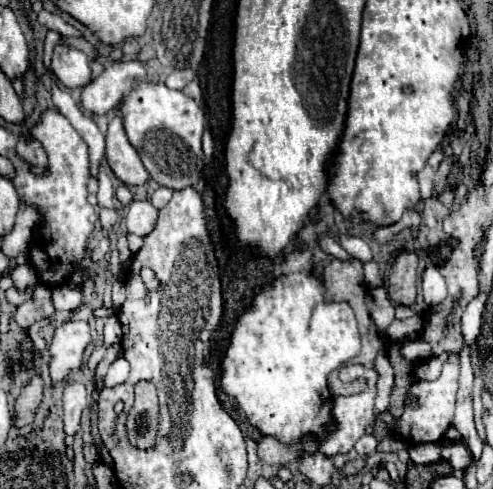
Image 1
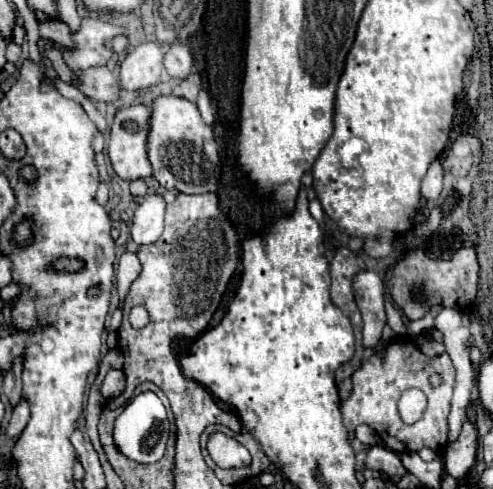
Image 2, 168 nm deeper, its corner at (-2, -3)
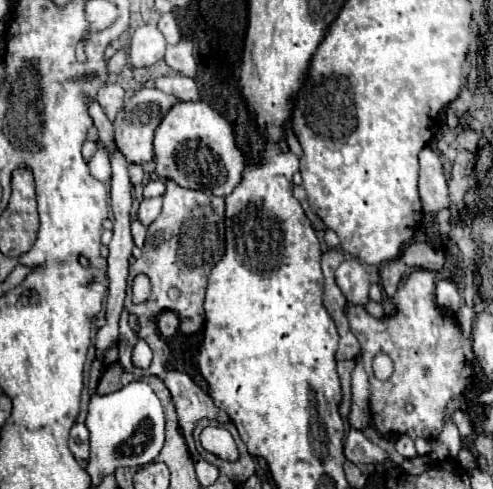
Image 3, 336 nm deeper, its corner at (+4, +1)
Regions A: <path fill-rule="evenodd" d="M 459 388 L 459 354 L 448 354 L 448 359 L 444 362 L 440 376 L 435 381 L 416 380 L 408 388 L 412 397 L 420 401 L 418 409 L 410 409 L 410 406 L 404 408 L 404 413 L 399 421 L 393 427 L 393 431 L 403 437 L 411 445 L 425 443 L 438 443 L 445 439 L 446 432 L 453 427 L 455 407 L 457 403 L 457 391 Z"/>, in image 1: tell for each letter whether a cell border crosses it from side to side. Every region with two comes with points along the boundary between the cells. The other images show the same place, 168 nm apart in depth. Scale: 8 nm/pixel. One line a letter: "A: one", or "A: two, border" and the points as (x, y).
A: one

